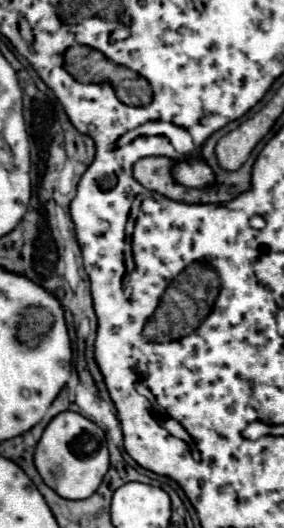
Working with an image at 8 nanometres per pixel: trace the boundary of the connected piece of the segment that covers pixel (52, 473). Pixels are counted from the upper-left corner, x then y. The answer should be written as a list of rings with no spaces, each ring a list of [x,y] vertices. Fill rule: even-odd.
[[[62,412],[46,426],[40,442],[36,444],[34,454],[36,470],[40,472],[46,486],[50,486],[54,492],[58,492],[62,498],[68,500],[84,500],[90,498],[104,474],[110,466],[108,456],[108,444],[106,434],[100,426],[96,426],[92,420],[84,418],[78,412]]]

